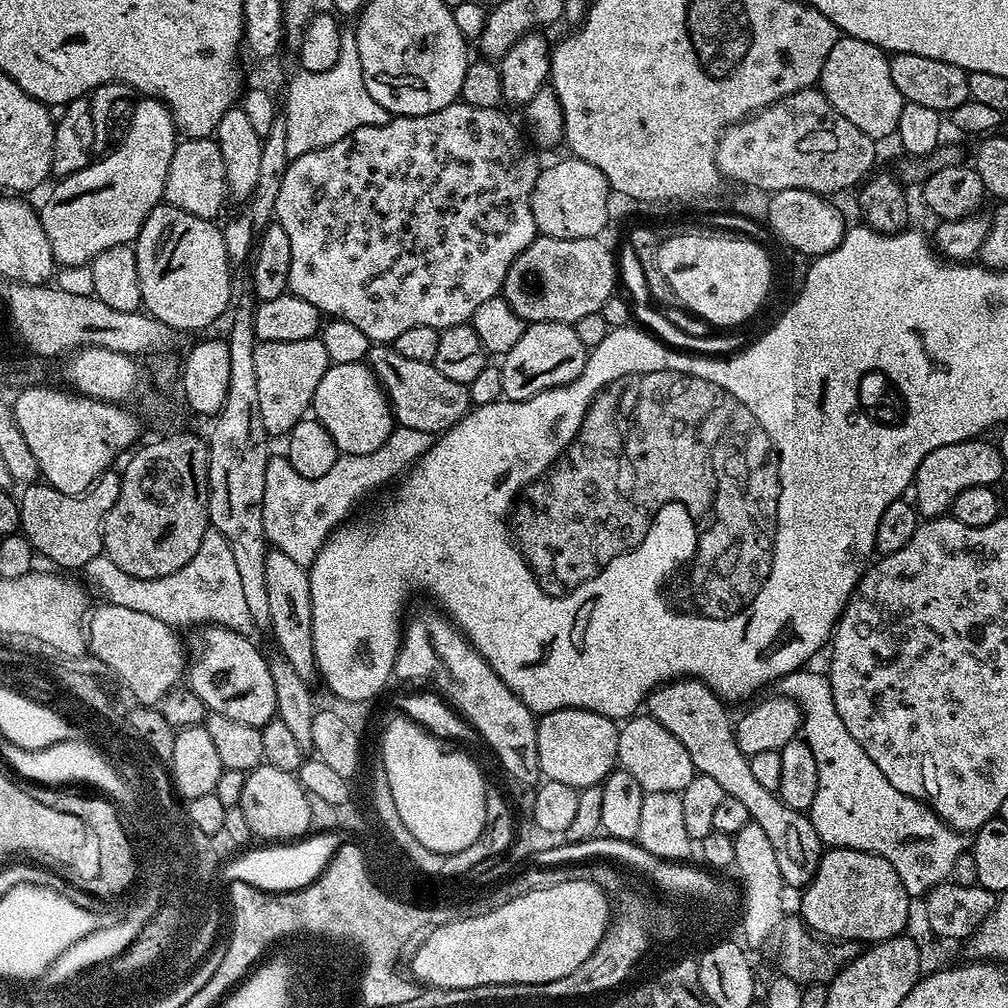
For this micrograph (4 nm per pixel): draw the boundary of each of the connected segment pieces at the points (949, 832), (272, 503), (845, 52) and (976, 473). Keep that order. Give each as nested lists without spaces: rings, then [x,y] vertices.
[[[797,670],[781,676],[778,692],[779,695],[789,696],[799,704],[802,713],[802,738],[810,746],[814,762],[818,762],[818,794],[814,794],[814,802],[806,815],[811,818],[814,830],[818,830],[821,845],[828,848],[862,850],[886,858],[886,862],[894,866],[909,897],[927,896],[928,891],[951,877],[954,862],[958,862],[958,858],[966,850],[965,833],[955,832],[944,820],[939,820],[935,812],[921,800],[910,798],[902,794],[902,790],[894,790],[894,786],[890,786],[886,774],[882,774],[882,770],[878,770],[878,766],[870,762],[870,754],[866,754],[866,750],[858,746],[854,734],[846,730],[846,722],[842,722],[834,706],[832,684],[827,675],[823,671],[808,671]]]
[[[399,426],[393,427],[390,438],[365,456],[346,456],[341,454],[334,466],[330,466],[330,474],[322,474],[322,478],[302,478],[294,466],[290,466],[287,455],[273,455],[266,466],[265,498],[263,506],[264,533],[267,536],[267,543],[275,546],[282,554],[290,554],[294,562],[302,565],[303,568],[311,568],[318,550],[328,541],[331,532],[343,525],[349,519],[348,511],[356,504],[359,496],[367,494],[371,488],[376,488],[379,484],[384,484],[387,480],[392,480],[396,475],[405,473],[416,461],[420,460],[430,450],[433,433],[422,430],[410,430]]]
[[[841,35],[834,42],[834,50],[826,54],[818,81],[819,91],[823,92],[830,106],[834,106],[846,122],[854,122],[862,134],[877,142],[883,142],[897,131],[905,104],[904,96],[898,94],[898,86],[894,86],[894,78],[890,78],[889,59],[889,53],[884,49],[853,36]]]
[[[988,438],[963,440],[946,446],[938,446],[938,450],[930,450],[916,471],[914,481],[914,503],[917,512],[924,518],[943,516],[951,509],[954,498],[962,494],[962,490],[970,490],[970,486],[999,485],[1000,475],[1006,468],[999,447]]]

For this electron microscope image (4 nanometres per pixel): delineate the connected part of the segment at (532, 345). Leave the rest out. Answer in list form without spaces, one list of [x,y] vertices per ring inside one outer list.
[[[558,322],[528,324],[522,338],[499,361],[503,399],[528,400],[534,394],[574,382],[588,361],[590,349],[582,346],[575,327]]]

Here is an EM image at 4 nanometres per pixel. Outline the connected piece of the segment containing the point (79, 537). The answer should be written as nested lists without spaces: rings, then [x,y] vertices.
[[[116,470],[105,472],[83,496],[62,494],[43,482],[27,485],[18,496],[20,532],[32,543],[33,550],[57,564],[52,565],[57,569],[87,569],[90,561],[104,551],[104,519],[110,506],[118,502],[119,489],[120,472]]]

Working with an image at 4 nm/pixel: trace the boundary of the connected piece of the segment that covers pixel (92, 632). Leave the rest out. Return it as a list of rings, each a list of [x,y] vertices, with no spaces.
[[[101,603],[101,608],[93,607],[86,620],[86,644],[91,655],[99,660],[105,669],[109,668],[122,683],[128,687],[127,695],[140,704],[156,706],[163,701],[169,692],[181,683],[186,672],[186,656],[184,660],[184,644],[175,627],[166,622],[158,622],[158,618],[150,618],[150,614],[141,614],[139,610],[126,610],[126,606]]]

